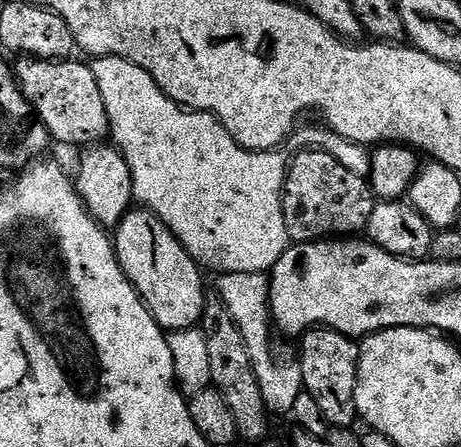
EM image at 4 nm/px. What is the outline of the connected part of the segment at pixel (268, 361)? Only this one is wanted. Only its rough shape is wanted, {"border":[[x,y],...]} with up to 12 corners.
{"border":[[226,273],[215,295],[242,332],[269,413],[304,392],[293,349],[274,350],[269,277]]}

